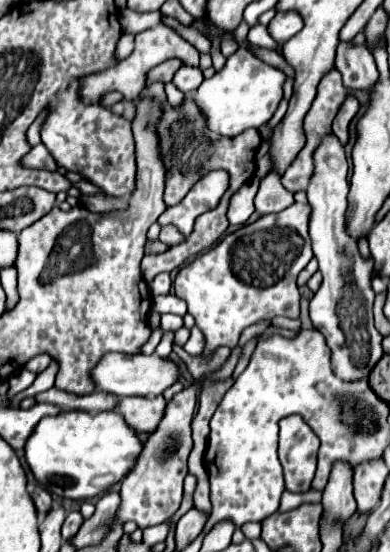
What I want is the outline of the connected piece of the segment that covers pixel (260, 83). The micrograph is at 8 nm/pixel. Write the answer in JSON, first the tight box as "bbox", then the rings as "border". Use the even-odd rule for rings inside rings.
{"bbox":[193,49,287,137],"border":[[[237,49],[219,73],[199,85],[193,97],[199,109],[205,113],[211,131],[225,137],[235,137],[249,127],[259,129],[273,117],[283,99],[285,79],[287,77],[283,71],[253,57],[247,49]]]}

